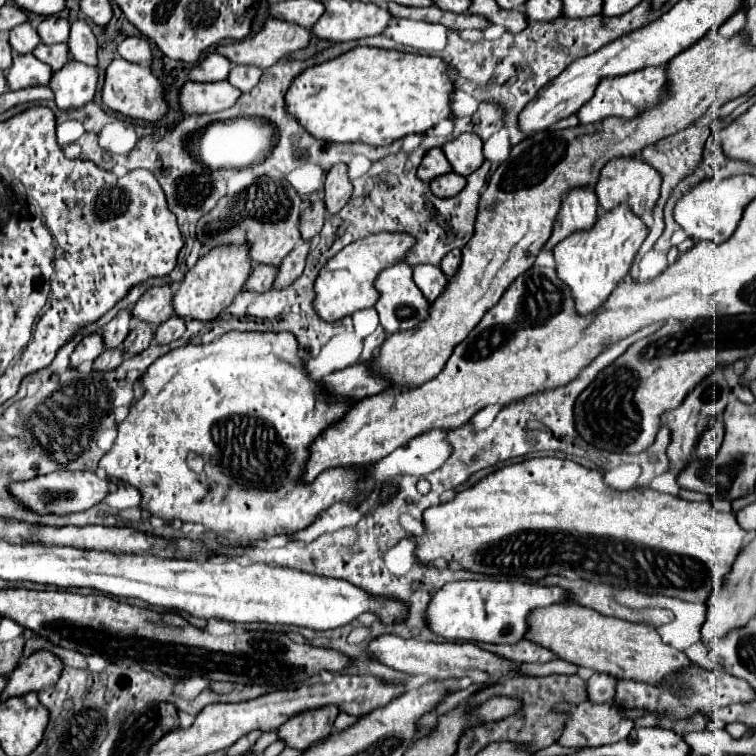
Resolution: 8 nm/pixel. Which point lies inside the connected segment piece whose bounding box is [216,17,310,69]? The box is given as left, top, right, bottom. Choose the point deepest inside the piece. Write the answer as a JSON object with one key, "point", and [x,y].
{"point":[277,39]}

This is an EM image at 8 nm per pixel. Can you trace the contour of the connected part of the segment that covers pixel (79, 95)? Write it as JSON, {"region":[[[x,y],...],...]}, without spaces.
{"region":[[[72,59],[70,63],[66,63],[66,67],[54,71],[48,87],[54,91],[56,105],[60,109],[74,109],[94,99],[96,81],[98,81],[96,67],[82,65]]]}

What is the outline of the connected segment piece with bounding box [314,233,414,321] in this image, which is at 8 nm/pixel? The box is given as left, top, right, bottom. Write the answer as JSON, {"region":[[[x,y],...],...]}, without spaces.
{"region":[[[376,233],[344,247],[322,267],[314,283],[314,309],[318,311],[318,315],[326,321],[336,321],[352,315],[358,309],[374,307],[374,303],[378,301],[378,289],[374,287],[374,279],[380,275],[382,269],[400,263],[410,253],[410,247],[414,247],[414,239],[410,239],[410,235],[406,233]]]}

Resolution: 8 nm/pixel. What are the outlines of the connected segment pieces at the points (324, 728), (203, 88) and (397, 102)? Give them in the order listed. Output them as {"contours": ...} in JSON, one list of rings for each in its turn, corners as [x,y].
{"contours":[[[[332,705],[330,707],[302,711],[302,715],[290,717],[278,729],[278,737],[284,739],[288,747],[306,749],[316,739],[328,737],[332,733],[332,725],[334,725],[336,715],[338,715],[338,709],[332,707]]],[[[186,81],[180,87],[178,103],[184,115],[194,115],[194,113],[206,115],[232,107],[240,95],[242,93],[234,89],[228,81],[218,81],[218,83]]],[[[354,47],[326,63],[308,67],[294,77],[292,85],[284,95],[286,113],[296,119],[312,137],[334,143],[362,141],[368,145],[390,145],[408,133],[424,133],[438,121],[452,115],[450,93],[452,83],[446,77],[446,63],[440,57],[412,55],[402,51],[386,51],[376,47]]]]}

